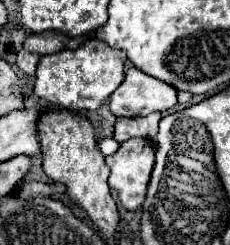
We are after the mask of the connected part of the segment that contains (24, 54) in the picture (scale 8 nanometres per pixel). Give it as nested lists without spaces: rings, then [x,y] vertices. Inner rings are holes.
[[[20,50],[18,52],[18,60],[16,60],[16,66],[24,72],[24,74],[34,74],[36,72],[36,64],[40,60],[40,54],[34,54],[34,52],[28,52],[28,50]]]

